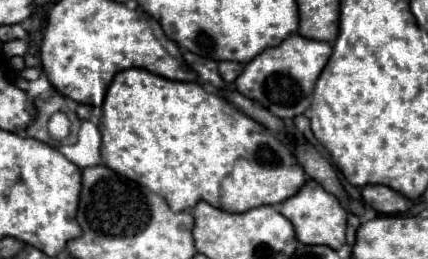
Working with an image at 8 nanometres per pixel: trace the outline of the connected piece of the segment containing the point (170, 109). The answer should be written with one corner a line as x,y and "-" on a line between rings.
141,68
121,70
121,74
113,78
103,102
99,130
103,136
103,164
163,196
173,212
189,210
199,200
231,214
265,204
279,204
297,194
307,180
291,148
279,142
265,126
237,110
231,102
207,92
197,82
173,82

